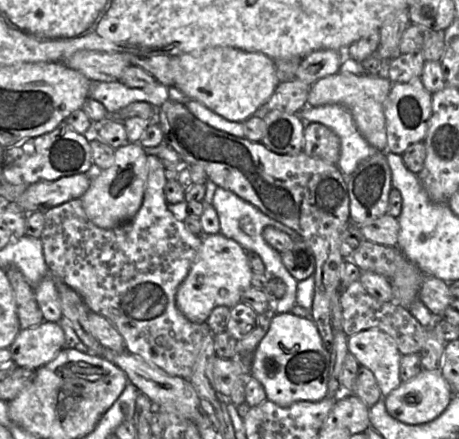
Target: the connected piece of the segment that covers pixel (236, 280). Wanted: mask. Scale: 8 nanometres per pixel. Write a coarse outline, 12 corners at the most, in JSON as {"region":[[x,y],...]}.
{"region":[[201,234],[176,291],[178,310],[206,322],[252,286],[246,251]]}

